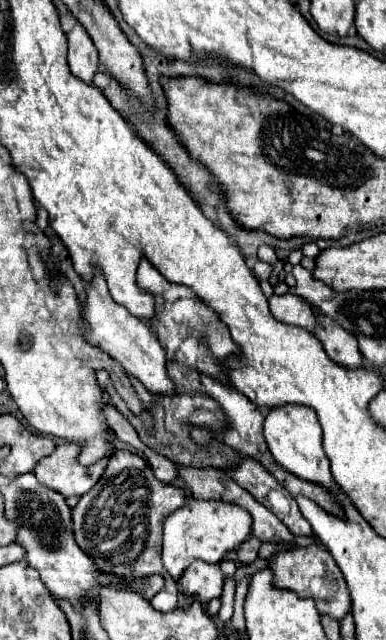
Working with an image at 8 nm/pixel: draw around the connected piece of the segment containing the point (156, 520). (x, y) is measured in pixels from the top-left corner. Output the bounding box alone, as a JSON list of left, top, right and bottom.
[71,450,183,612]

